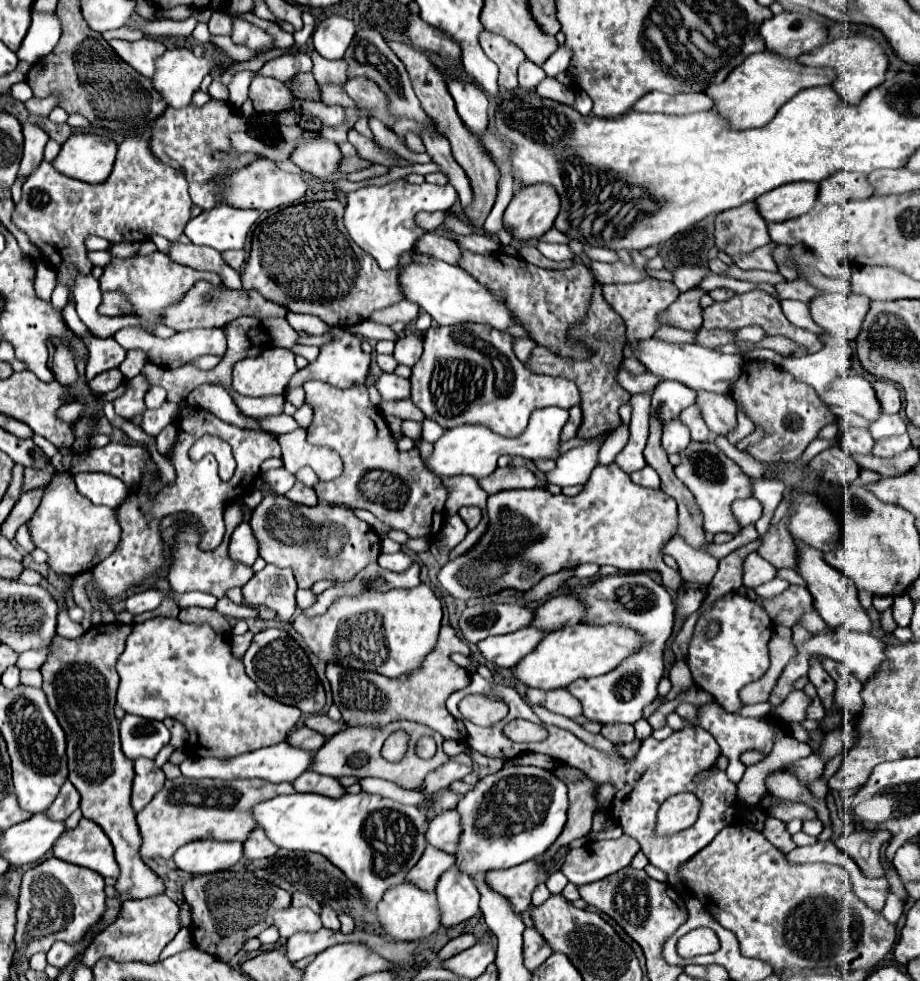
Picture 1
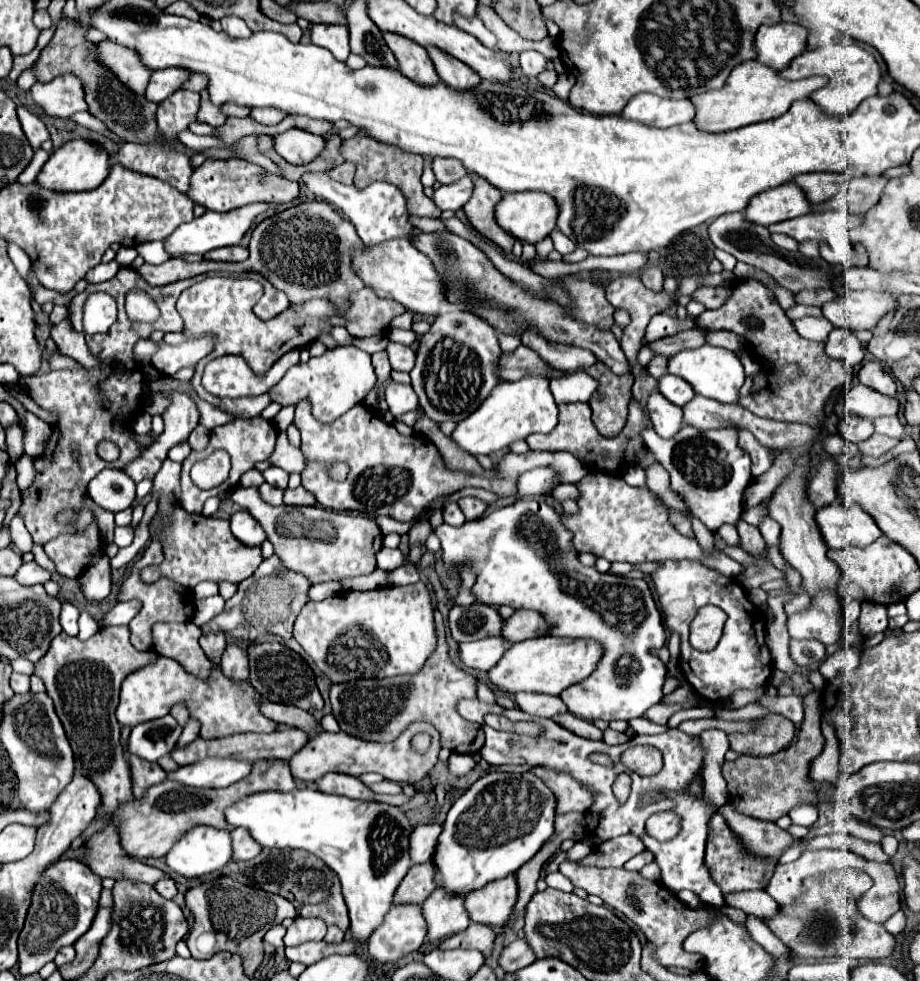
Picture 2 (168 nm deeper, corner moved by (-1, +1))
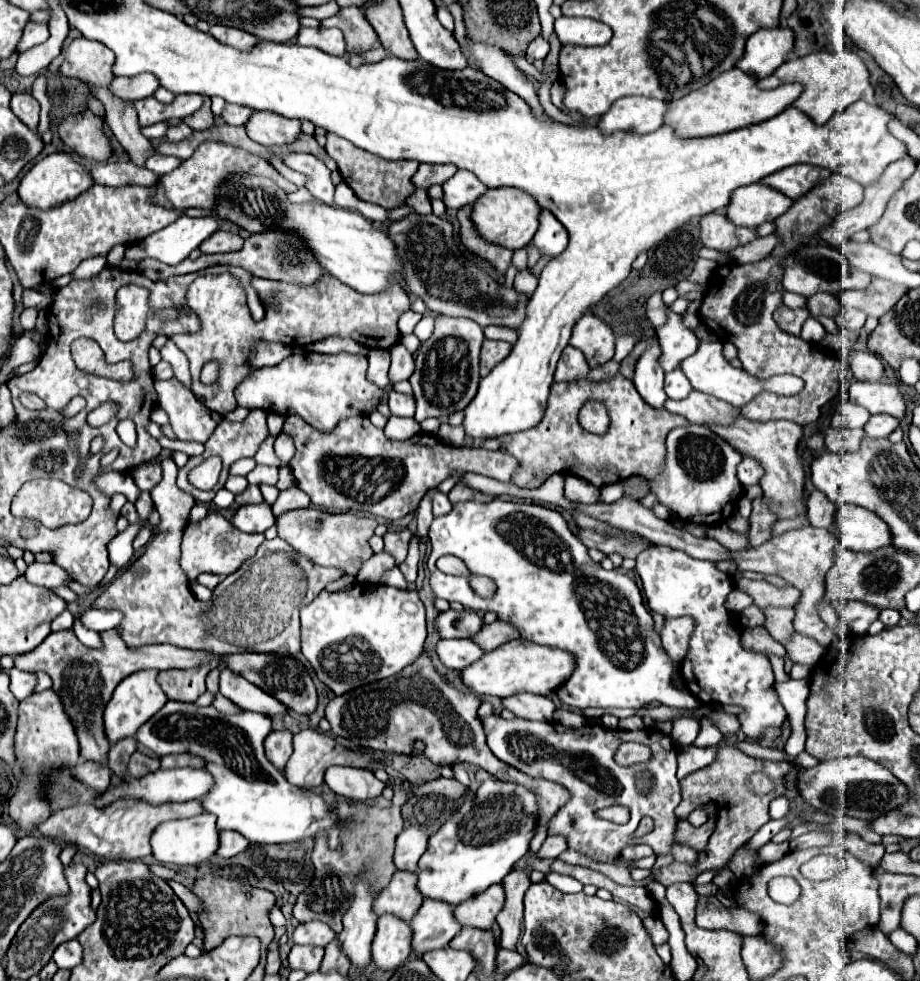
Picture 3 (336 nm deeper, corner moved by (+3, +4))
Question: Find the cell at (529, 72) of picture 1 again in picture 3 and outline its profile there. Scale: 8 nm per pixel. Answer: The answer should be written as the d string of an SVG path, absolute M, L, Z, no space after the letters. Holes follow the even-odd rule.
M541 36L535 38L535 40L529 44L527 52L525 52L525 56L531 58L531 60L545 60L547 54L549 54L549 42L545 42Z

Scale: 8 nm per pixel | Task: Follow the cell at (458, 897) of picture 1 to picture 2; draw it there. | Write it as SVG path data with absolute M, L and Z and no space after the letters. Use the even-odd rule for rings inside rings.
M435 889L423 903L423 917L427 921L427 939L441 941L451 937L469 925L469 915L461 895Z

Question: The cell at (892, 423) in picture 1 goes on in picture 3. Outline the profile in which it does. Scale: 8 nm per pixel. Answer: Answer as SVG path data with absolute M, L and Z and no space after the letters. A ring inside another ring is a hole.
M879 414L869 418L869 422L865 424L865 434L871 438L887 438L897 426L899 426L897 418L889 414Z

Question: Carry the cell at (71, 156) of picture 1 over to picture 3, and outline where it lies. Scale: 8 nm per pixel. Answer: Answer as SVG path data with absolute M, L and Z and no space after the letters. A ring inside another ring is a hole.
M53 152L45 158L41 158L21 180L19 184L19 198L27 204L27 206L37 206L37 208L53 208L57 204L63 204L67 200L77 198L81 192L89 190L93 186L93 178L91 172L79 164L77 160L73 160L67 152Z

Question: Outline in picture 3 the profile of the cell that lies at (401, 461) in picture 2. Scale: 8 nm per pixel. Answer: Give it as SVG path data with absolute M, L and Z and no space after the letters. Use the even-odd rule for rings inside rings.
M287 416L285 418L285 432L289 432L295 440L295 456L291 458L289 466L293 470L293 476L297 480L297 486L309 494L311 502L319 508L325 508L329 512L347 512L347 510L359 510L369 512L373 516L381 516L387 520L399 520L413 512L425 492L431 486L439 486L443 480L451 478L457 472L475 472L489 478L495 478L499 482L513 484L513 474L519 468L517 458L503 450L485 450L485 448L455 448L449 444L439 442L435 436L429 434L417 434L409 440L391 440L385 436L381 428L375 428L367 416L351 416L343 418L331 432L321 432L313 426L309 426L299 416Z

